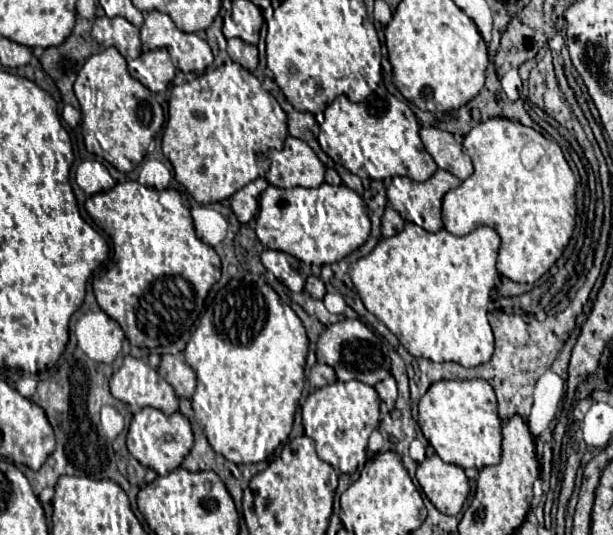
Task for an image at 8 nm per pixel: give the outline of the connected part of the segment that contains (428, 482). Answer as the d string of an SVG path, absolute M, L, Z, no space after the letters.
M438 455L426 457L418 465L416 479L432 505L444 515L458 515L470 493L464 469L444 463Z

